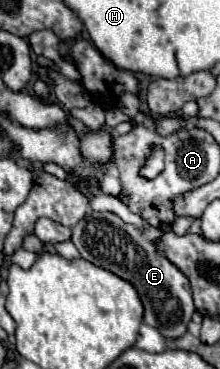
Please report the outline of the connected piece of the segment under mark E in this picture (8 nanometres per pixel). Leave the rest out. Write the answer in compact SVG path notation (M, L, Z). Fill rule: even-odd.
M90 210L86 218L72 228L72 242L84 260L120 276L136 288L144 306L144 322L148 326L154 326L166 338L178 338L186 332L196 308L188 278L158 248L158 240L162 238L162 234L164 232L156 226L138 228L126 224L114 212Z

